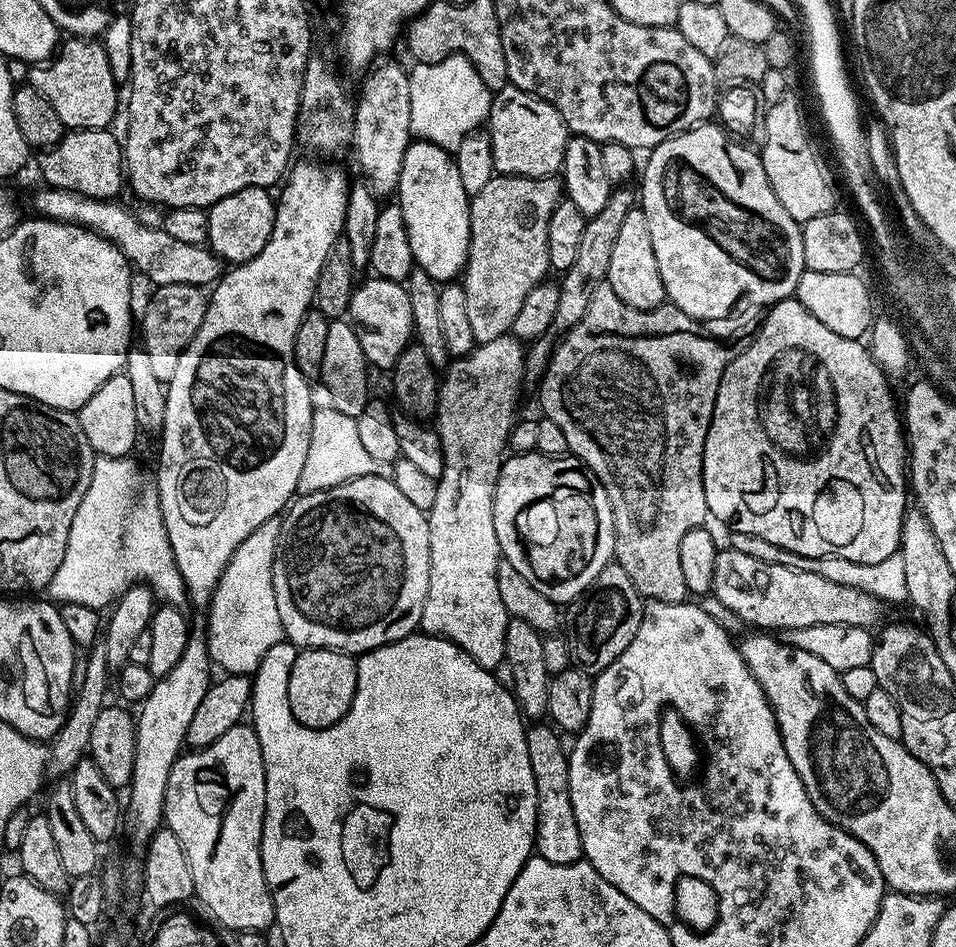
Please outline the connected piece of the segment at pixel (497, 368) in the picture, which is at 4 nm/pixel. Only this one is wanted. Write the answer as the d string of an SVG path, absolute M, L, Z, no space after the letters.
M509 334L494 338L494 342L477 344L467 356L453 359L446 369L448 377L440 380L440 399L436 401L434 416L434 427L442 442L444 469L436 481L438 494L434 506L426 514L430 530L430 586L422 606L419 631L454 642L478 666L489 670L505 663L506 626L510 619L498 592L498 566L502 557L498 534L494 534L494 490L506 459L508 435L518 416L516 399L520 396L520 383L526 380L525 355L525 345Z

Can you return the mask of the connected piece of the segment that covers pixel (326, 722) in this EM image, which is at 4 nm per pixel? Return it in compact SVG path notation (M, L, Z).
M306 648L297 653L287 683L287 705L300 725L326 729L349 712L357 692L356 661L351 653L333 648Z

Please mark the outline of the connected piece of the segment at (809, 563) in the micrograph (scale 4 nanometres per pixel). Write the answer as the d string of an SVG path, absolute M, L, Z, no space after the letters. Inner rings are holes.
M732 532L730 546L742 554L750 554L750 558L762 558L762 562L774 562L778 566L794 566L798 570L810 570L814 574L822 574L822 578L830 578L834 582L842 582L842 586L854 586L858 590L868 592L879 600L887 602L889 605L907 601L908 591L906 590L906 574L902 558L899 554L890 558L882 558L882 562L873 564L863 564L862 562L850 562L846 558L837 556L803 556L794 554L790 550L782 550L766 538L754 538L750 534ZM892 603L892 604L891 604Z

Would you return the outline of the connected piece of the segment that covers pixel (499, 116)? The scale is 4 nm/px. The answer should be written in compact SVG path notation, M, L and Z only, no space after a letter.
M505 86L492 97L490 114L486 121L488 141L494 150L494 166L502 176L556 176L564 167L564 155L570 139L570 133L562 114L542 98L529 92L523 92L511 86Z

